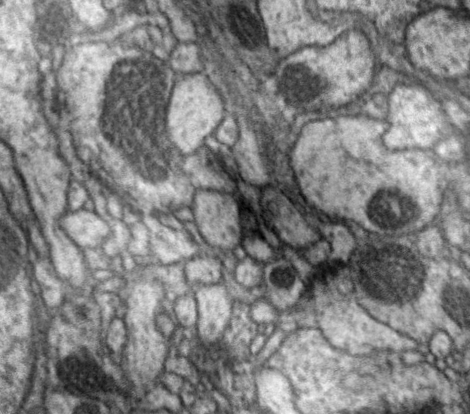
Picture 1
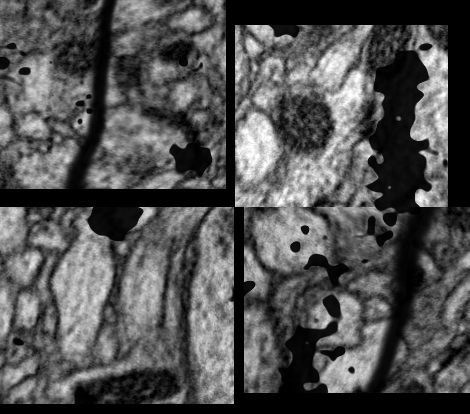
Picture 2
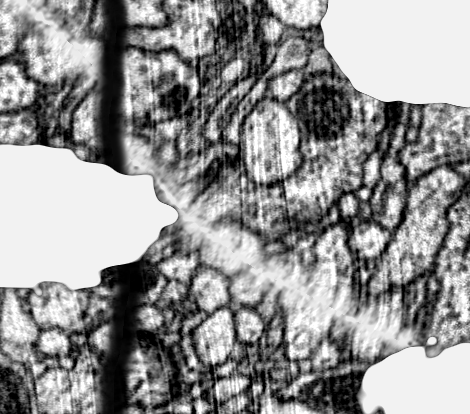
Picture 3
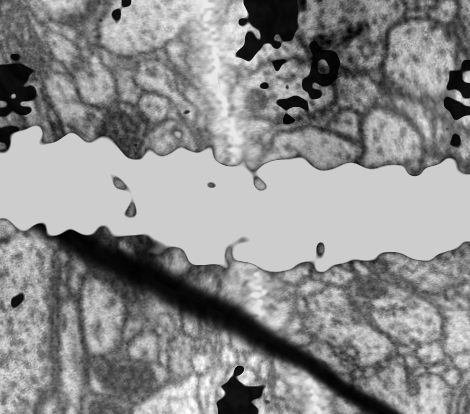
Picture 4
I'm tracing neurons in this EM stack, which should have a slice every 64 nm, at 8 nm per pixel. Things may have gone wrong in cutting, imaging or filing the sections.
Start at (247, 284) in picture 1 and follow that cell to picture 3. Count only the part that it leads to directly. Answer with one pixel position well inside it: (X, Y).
(208, 290)

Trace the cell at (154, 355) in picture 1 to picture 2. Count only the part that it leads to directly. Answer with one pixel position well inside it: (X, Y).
(84, 275)

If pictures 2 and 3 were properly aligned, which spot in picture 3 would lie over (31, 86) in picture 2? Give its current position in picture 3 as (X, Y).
(54, 298)

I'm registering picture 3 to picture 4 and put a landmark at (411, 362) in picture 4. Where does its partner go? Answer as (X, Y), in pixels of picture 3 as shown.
(69, 352)

